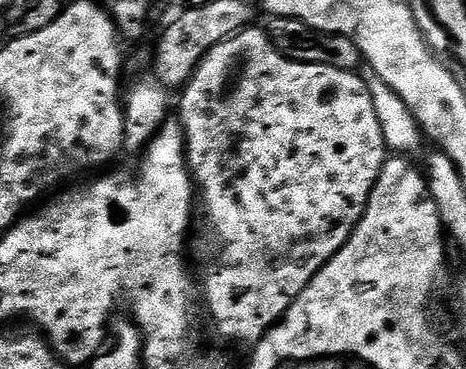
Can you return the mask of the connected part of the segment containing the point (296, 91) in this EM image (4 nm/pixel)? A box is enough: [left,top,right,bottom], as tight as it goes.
[179,27,387,343]

